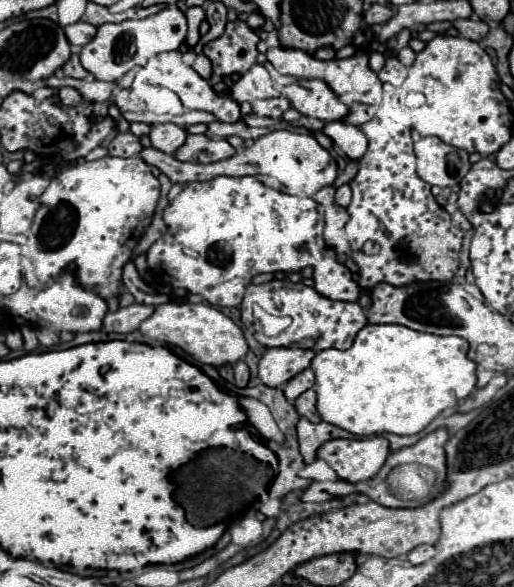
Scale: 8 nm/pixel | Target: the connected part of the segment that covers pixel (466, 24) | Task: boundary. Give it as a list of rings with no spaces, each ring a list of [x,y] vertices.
[[[470,18],[456,20],[454,28],[458,28],[460,36],[464,36],[468,40],[474,40],[474,42],[480,42],[488,34],[488,24],[482,22],[482,20],[470,20]]]

